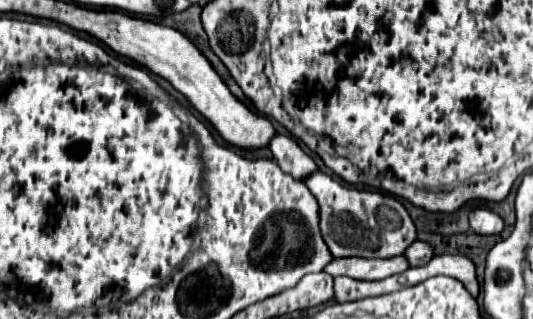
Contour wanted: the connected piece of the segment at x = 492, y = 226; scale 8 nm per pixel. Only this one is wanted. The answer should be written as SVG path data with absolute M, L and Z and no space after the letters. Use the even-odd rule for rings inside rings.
M473 209L469 213L469 223L471 229L479 235L499 235L505 227L503 219L489 209Z

